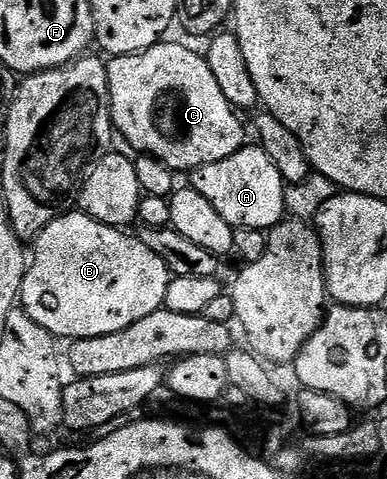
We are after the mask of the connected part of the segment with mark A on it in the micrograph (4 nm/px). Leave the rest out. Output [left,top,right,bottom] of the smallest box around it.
[191,143,286,229]

